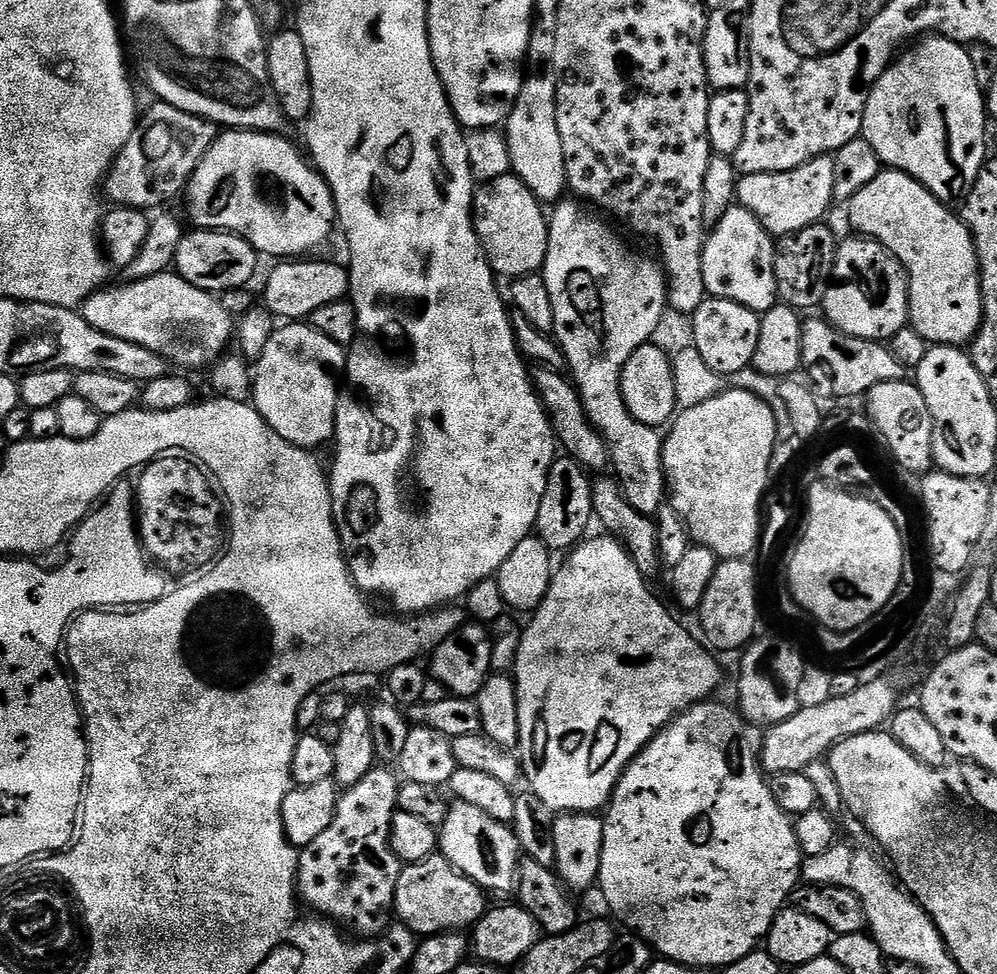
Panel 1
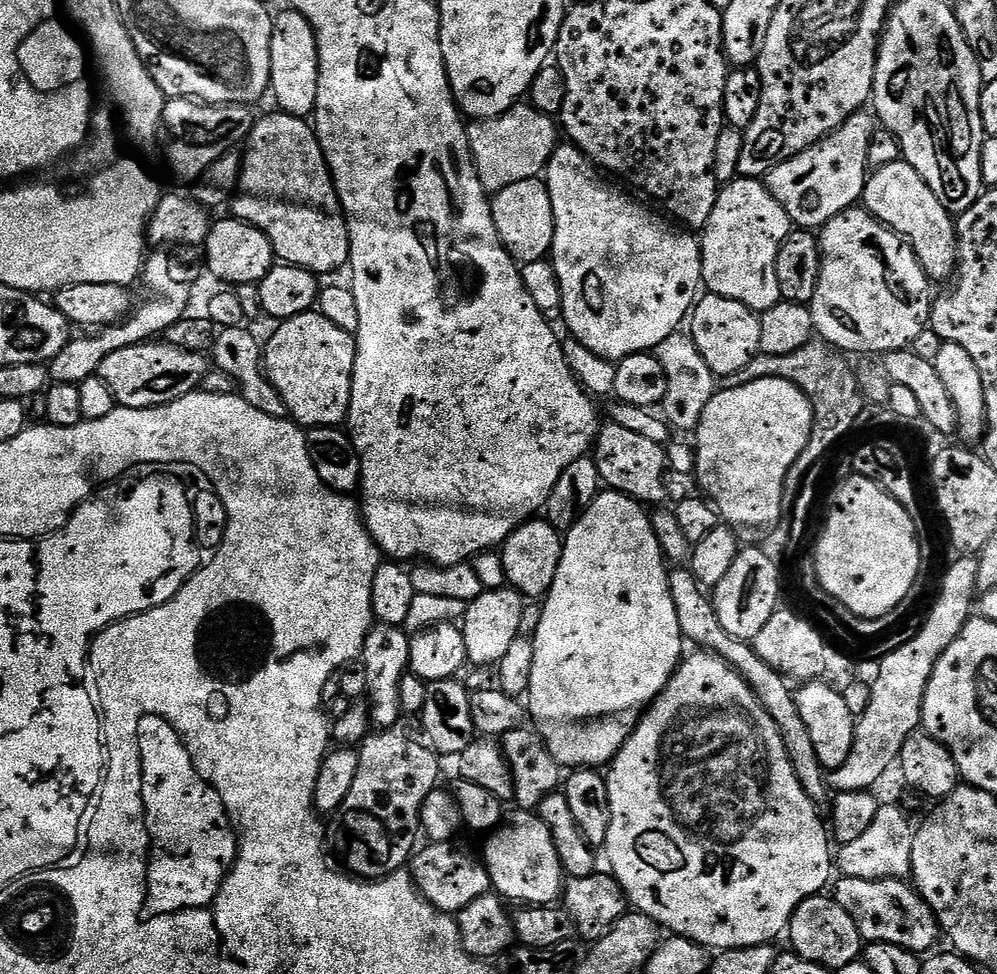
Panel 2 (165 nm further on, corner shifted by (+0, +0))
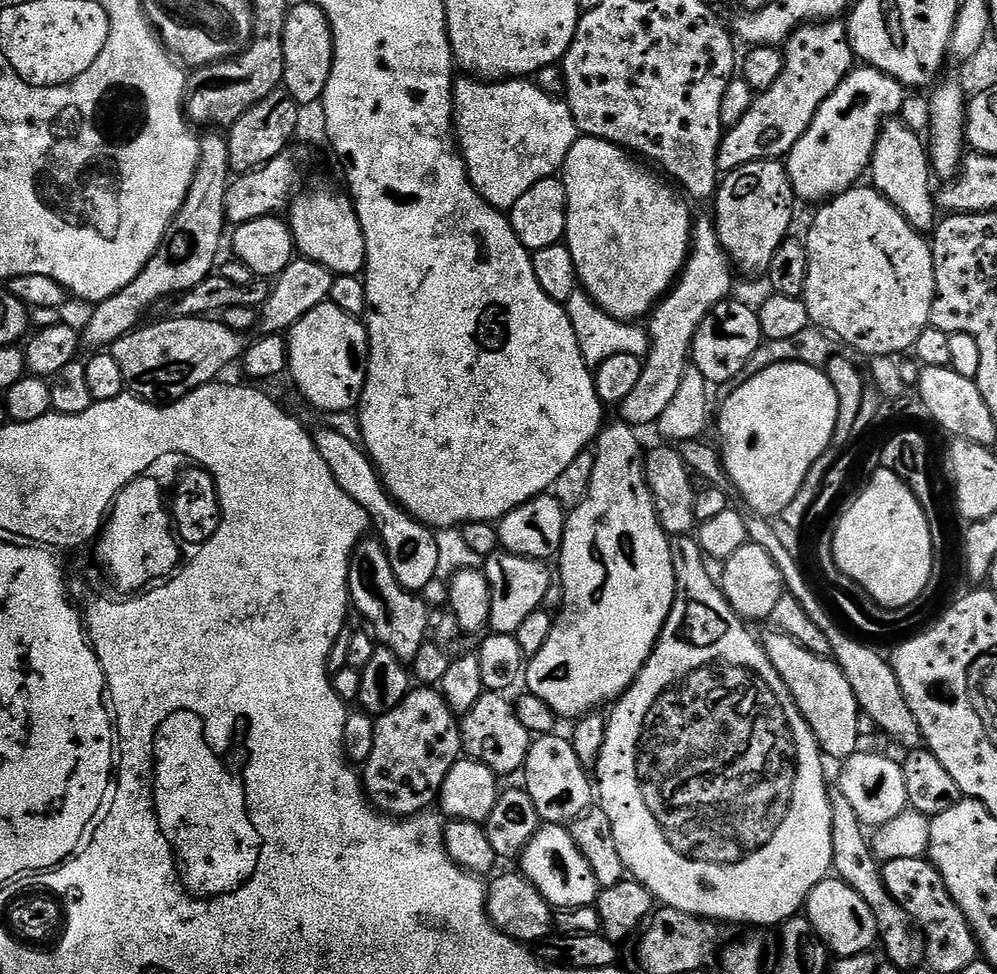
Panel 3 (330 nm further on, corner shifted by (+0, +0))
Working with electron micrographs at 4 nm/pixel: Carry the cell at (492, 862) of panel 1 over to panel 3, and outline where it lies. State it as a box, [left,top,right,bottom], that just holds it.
[518,824,602,910]

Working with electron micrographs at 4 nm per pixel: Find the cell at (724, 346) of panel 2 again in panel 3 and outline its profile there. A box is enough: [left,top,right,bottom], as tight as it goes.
[691,298,765,386]

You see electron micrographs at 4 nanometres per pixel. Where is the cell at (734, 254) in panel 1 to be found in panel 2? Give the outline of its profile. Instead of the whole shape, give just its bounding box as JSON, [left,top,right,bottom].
[699,178,793,314]

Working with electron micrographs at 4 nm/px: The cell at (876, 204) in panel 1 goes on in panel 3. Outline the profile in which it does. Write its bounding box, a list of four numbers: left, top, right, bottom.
[870,118,938,234]

